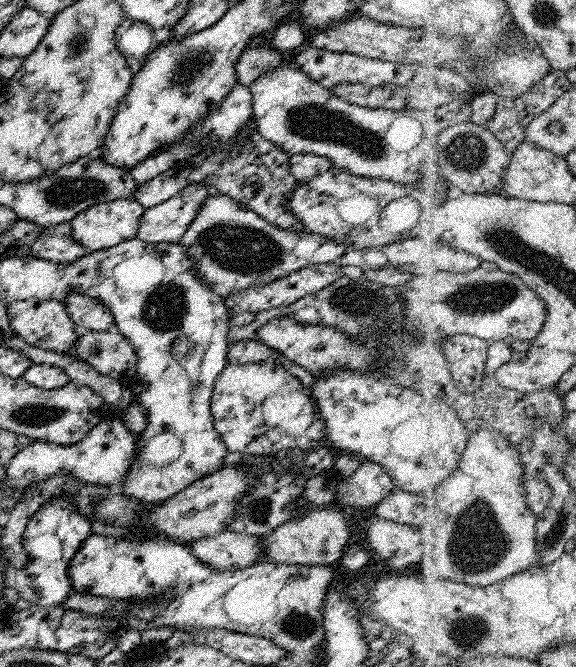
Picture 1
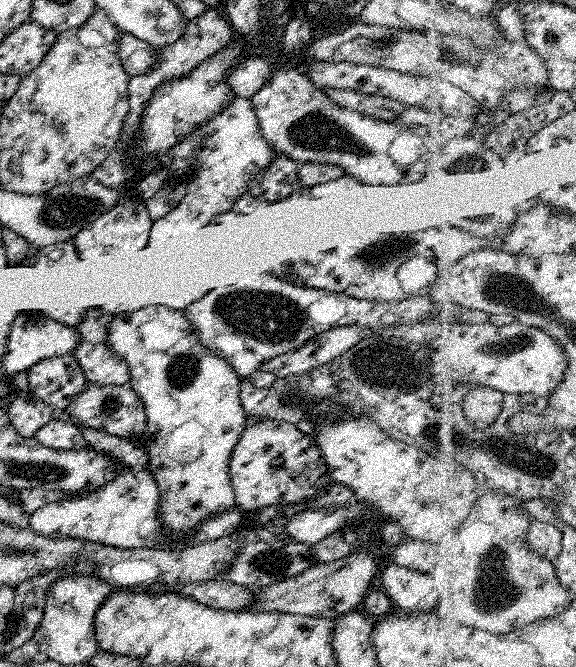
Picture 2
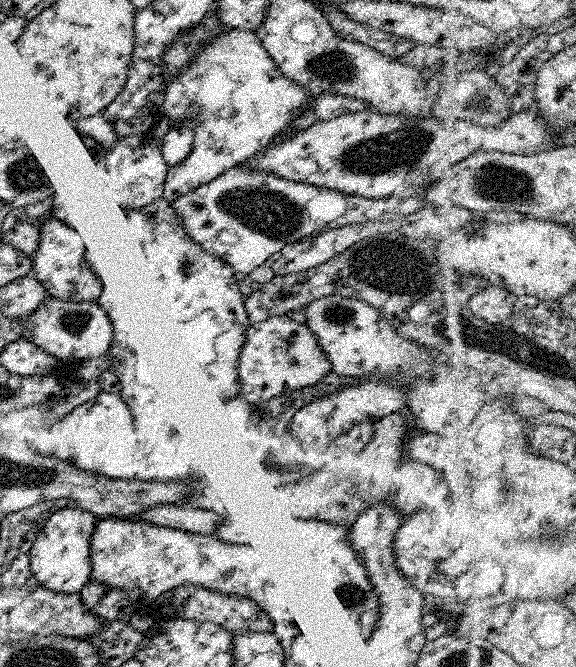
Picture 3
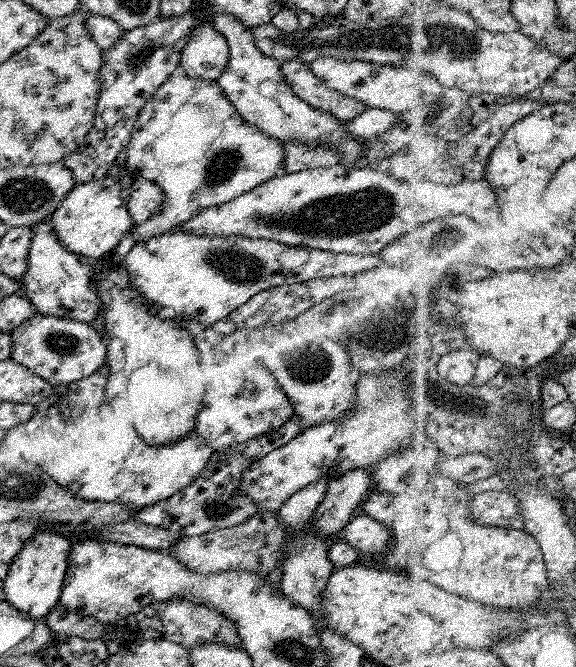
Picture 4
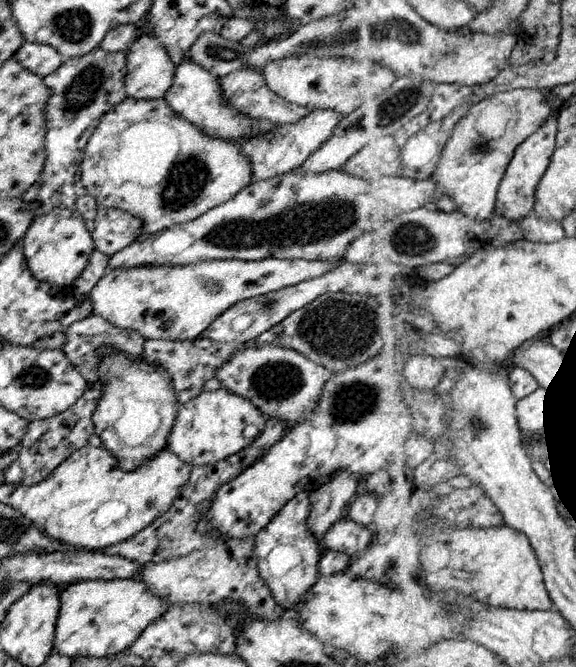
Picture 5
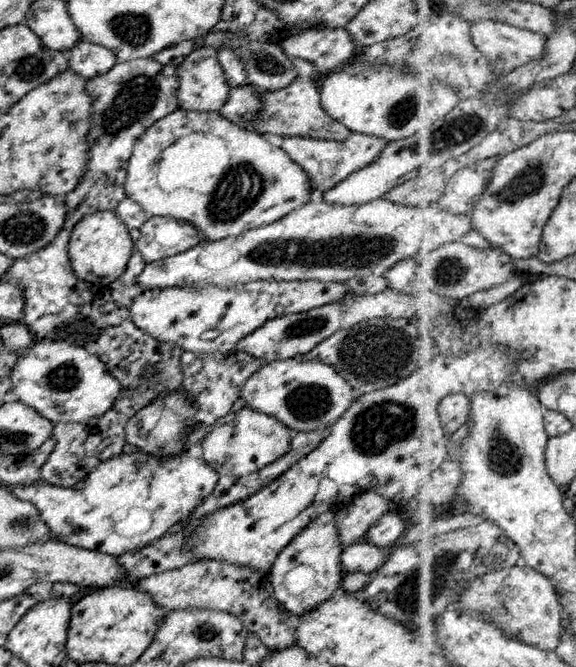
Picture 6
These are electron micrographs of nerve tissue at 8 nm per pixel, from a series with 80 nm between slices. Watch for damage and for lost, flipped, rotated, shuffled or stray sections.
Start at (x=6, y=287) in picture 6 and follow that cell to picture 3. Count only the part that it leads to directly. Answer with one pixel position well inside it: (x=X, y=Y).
(x=21, y=228)

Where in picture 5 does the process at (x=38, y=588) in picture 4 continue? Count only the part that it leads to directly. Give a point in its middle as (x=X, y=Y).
(x=27, y=633)

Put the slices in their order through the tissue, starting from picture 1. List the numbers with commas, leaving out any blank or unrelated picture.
1, 2, 3, 4, 5, 6

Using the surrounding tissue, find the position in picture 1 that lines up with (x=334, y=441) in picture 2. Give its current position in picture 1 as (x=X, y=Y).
(x=315, y=380)

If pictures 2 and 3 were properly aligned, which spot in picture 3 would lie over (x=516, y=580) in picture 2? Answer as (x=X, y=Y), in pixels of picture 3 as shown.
(x=530, y=480)

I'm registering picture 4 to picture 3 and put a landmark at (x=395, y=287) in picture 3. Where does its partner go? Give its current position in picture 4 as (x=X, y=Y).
(x=369, y=336)

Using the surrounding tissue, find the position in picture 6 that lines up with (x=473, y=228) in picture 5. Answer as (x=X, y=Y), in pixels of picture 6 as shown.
(x=518, y=263)

